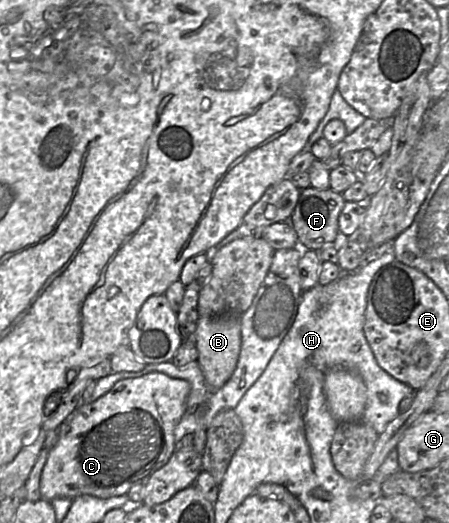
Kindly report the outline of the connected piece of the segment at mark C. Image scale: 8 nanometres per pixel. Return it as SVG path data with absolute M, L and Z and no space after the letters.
M150 372L137 378L118 381L106 394L91 403L82 403L59 427L59 436L49 450L40 480L41 499L74 499L91 495L101 499L126 495L136 483L145 484L148 478L168 463L177 449L175 428L186 411L190 383L161 372Z

